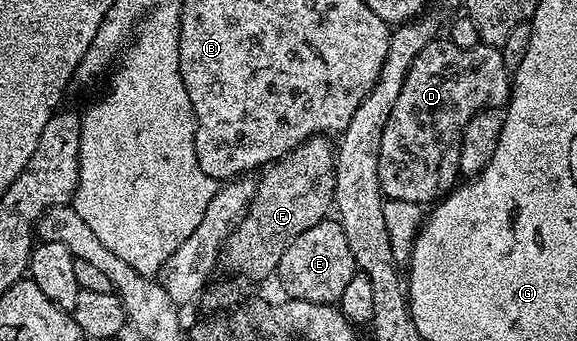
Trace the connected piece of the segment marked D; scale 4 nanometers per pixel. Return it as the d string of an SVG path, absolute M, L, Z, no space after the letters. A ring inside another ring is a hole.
M447 39L426 43L426 47L418 51L414 63L410 63L406 83L402 83L402 93L394 102L390 119L386 119L386 131L382 131L382 147L378 151L381 193L393 201L409 201L421 207L447 197L456 188L461 176L460 148L466 123L470 123L472 116L481 109L507 106L511 94L512 77L499 48L484 44L454 47L454 43Z

